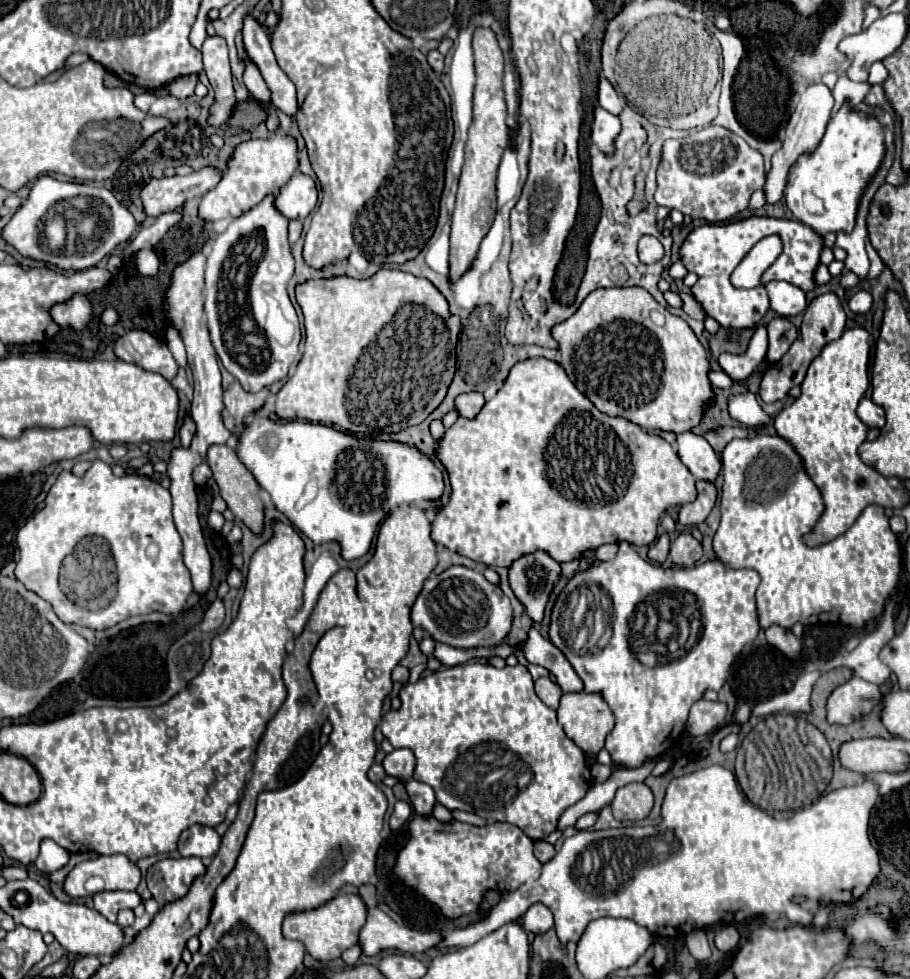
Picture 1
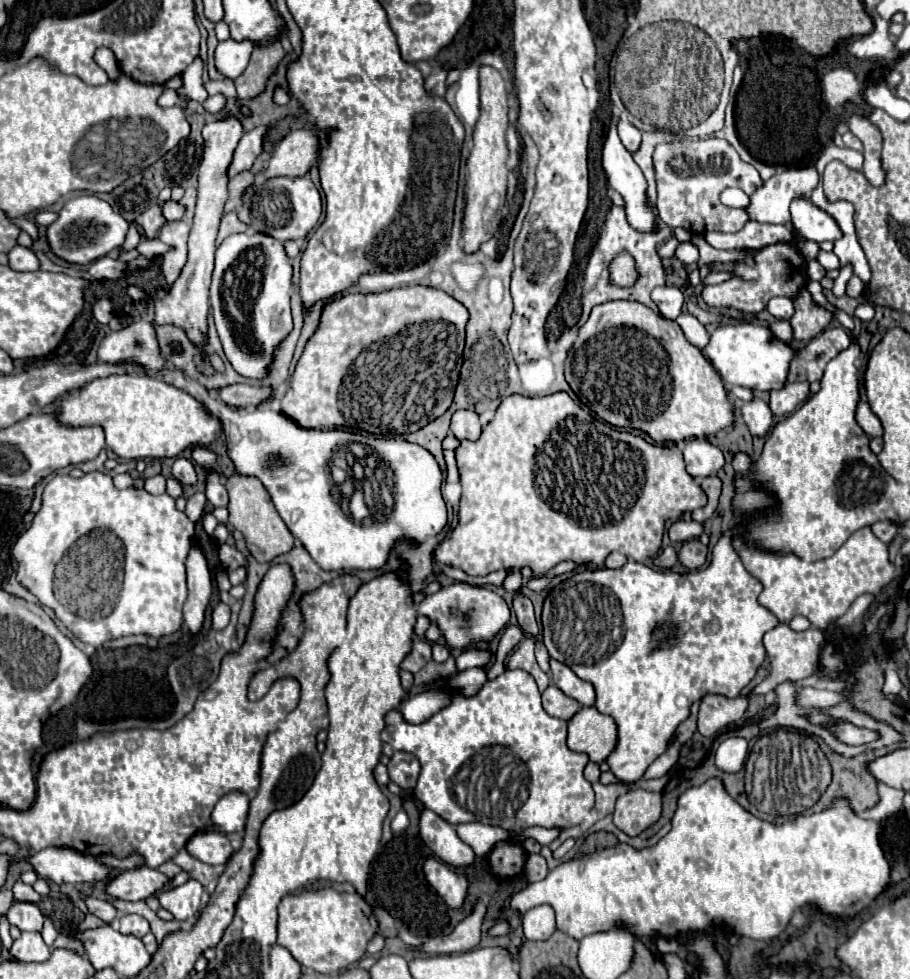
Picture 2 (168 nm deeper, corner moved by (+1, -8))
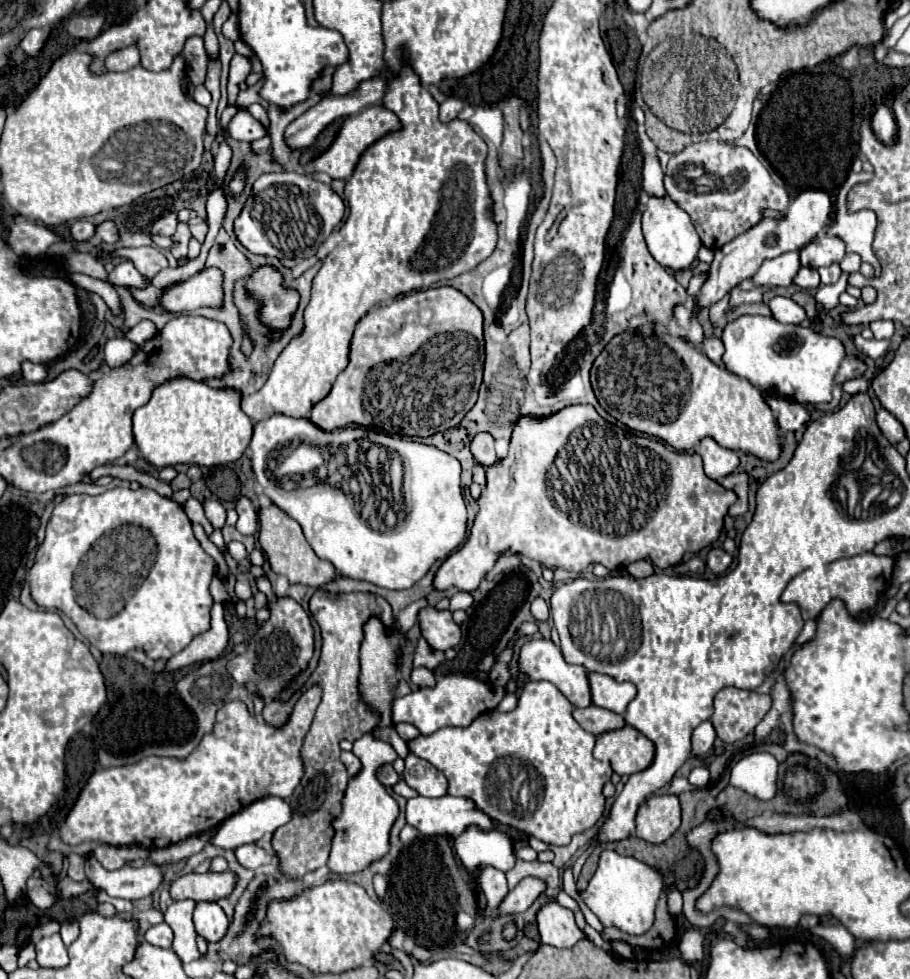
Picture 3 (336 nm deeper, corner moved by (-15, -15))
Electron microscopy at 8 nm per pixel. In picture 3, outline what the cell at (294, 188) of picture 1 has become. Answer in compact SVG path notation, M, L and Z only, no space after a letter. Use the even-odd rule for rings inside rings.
M294 171L264 173L256 179L242 213L236 217L234 233L238 243L254 255L268 255L278 259L306 259L316 255L318 247L336 229L342 217L344 203L330 185L324 185L310 175L300 175ZM286 203L310 203L310 211L308 215L294 215L292 211L286 213Z

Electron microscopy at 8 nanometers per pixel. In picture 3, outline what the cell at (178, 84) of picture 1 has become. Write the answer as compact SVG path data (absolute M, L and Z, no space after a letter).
M232 13L230 19L224 23L222 35L224 35L226 39L230 39L230 41L238 41L238 39L240 39L240 33L238 33L238 17L236 17L236 13Z

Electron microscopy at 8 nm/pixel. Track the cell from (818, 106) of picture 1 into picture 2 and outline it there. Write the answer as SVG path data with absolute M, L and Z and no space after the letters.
M814 162L802 168L782 168L750 196L748 216L768 224L788 224L790 202L794 196L810 196L816 182L818 172Z

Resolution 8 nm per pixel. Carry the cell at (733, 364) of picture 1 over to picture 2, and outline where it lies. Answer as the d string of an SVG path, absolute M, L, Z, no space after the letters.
M772 322L772 336L776 336L776 340L788 340L792 338L792 328L790 322Z

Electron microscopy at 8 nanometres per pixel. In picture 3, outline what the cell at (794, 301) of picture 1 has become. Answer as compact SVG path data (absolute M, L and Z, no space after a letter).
M774 297L768 307L780 323L804 323L806 321L806 311L788 297Z

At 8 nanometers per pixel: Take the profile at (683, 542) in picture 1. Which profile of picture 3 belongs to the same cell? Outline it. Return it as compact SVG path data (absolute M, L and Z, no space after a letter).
M714 547L714 549L710 549L708 551L708 567L714 571L714 573L724 573L728 567L730 567L730 563L732 563L732 555L730 553L726 553L724 549L720 549L720 547Z

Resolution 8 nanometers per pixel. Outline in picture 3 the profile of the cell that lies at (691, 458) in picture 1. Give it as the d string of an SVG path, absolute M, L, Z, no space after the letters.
M712 437L700 441L698 453L704 459L706 475L716 481L730 475L738 467L738 455L726 447L720 447Z

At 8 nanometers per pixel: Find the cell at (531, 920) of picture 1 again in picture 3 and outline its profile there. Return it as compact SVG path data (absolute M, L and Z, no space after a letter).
M556 901L544 903L536 913L536 925L544 945L552 947L574 947L584 933L574 921L574 913Z

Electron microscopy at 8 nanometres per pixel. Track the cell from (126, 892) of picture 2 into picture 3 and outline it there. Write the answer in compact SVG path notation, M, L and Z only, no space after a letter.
M232 871L222 873L188 873L172 883L170 895L174 899L194 899L194 901L220 901L226 899L238 883Z

